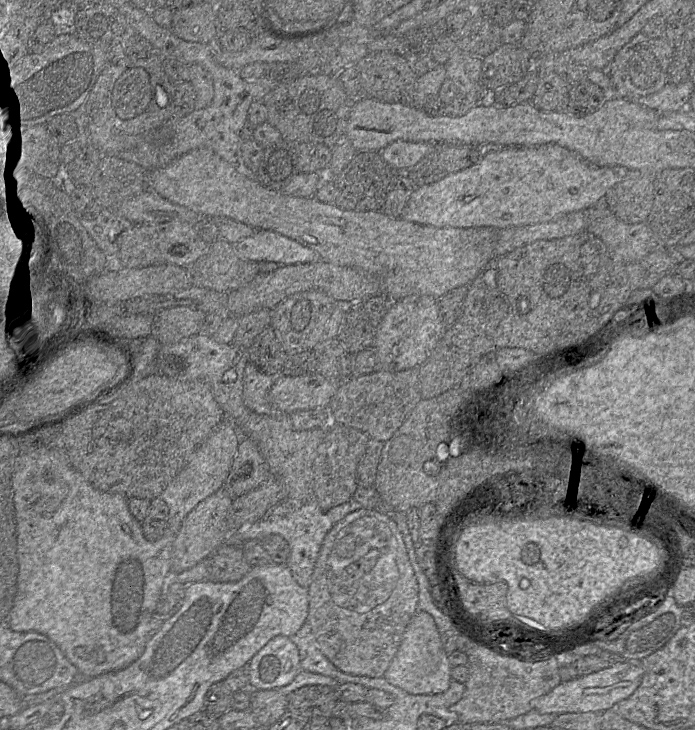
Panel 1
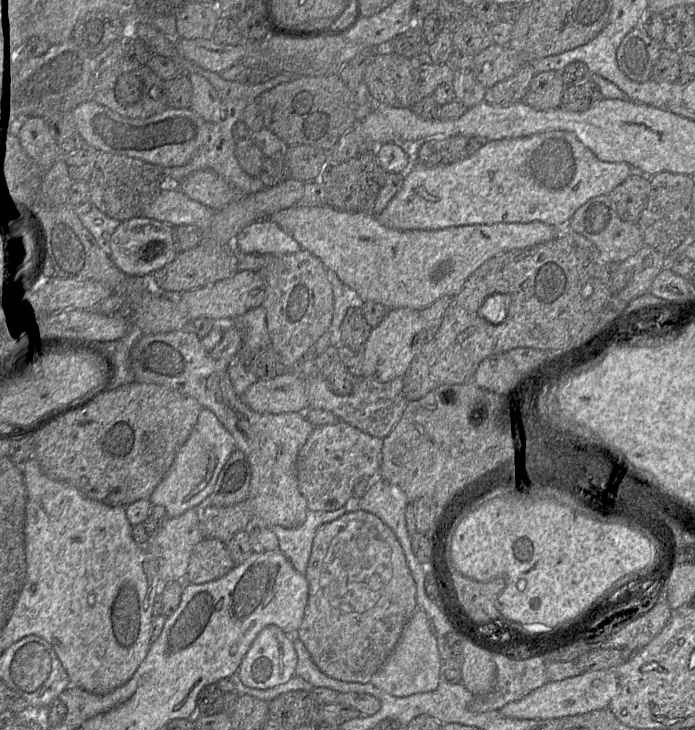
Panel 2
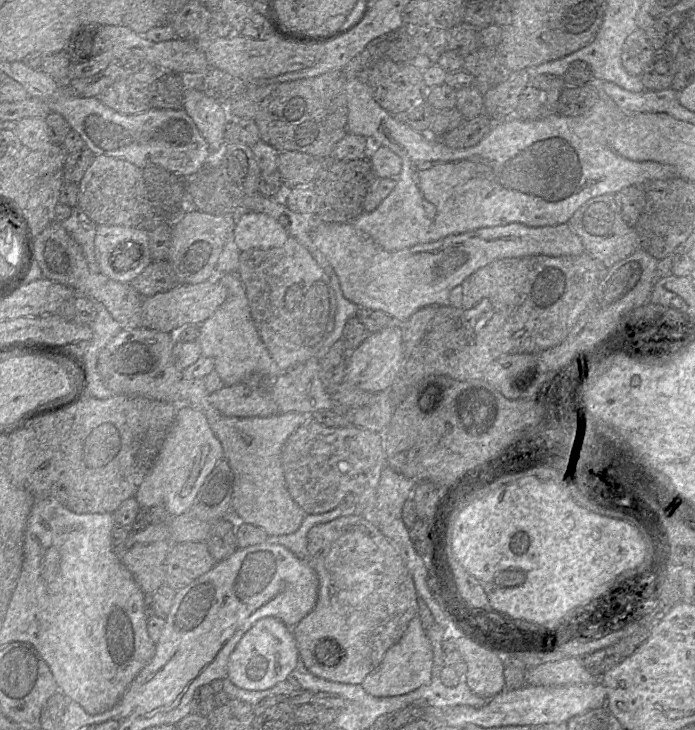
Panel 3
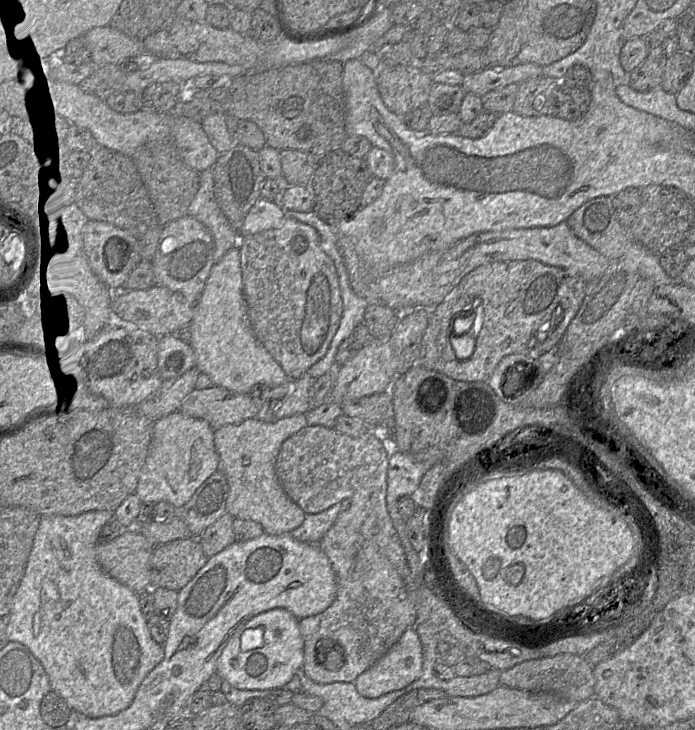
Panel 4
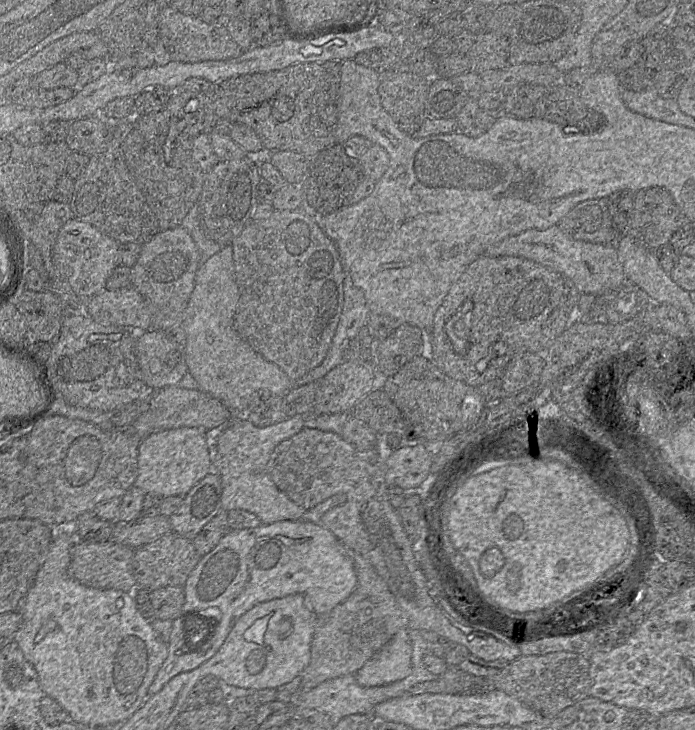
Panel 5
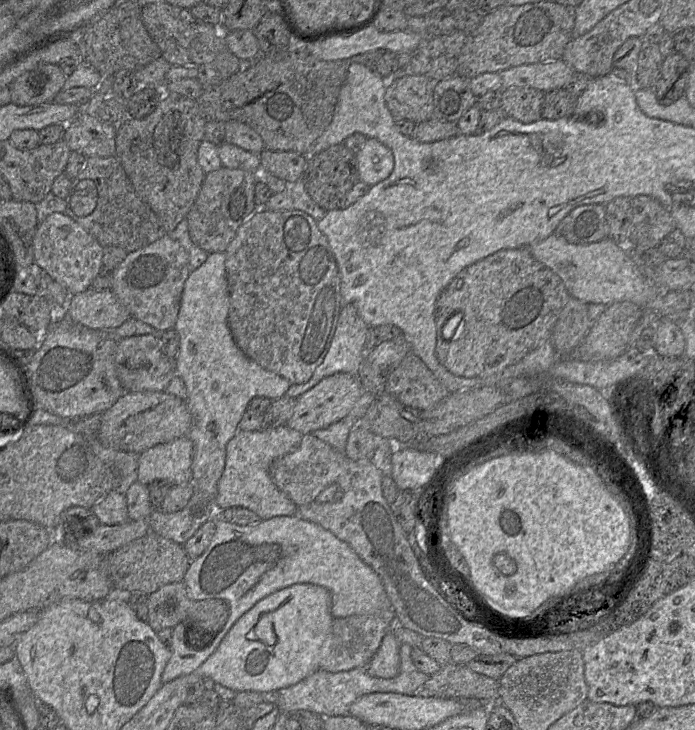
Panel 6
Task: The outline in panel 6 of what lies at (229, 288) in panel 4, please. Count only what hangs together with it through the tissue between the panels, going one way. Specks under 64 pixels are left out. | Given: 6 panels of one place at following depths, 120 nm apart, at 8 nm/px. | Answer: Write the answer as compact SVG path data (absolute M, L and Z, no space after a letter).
M224 252L210 253L205 262L190 272L180 301L180 309L174 329L180 339L180 349L176 358L176 375L182 378L187 388L186 403L193 418L193 424L187 436L193 443L192 477L194 488L214 496L218 491L226 461L226 445L236 434L238 424L246 410L248 401L256 396L276 400L284 396L292 385L280 375L262 368L248 358L236 344L228 324L229 287L225 268Z

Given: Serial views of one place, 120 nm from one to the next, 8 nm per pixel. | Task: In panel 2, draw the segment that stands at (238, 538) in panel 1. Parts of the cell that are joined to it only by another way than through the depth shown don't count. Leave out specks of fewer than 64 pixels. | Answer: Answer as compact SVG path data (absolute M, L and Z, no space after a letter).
M351 497L344 506L334 511L307 511L305 522L296 528L268 526L277 536L279 547L292 566L305 575L317 529L348 512L360 510L359 499Z

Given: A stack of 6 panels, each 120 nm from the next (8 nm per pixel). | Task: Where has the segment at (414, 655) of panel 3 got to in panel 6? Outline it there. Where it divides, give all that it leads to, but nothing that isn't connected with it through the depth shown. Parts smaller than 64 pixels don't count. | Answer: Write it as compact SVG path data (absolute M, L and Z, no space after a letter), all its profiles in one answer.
M393 632L387 633L382 642L367 664L369 675L378 678L393 678L400 670L400 649L401 643Z

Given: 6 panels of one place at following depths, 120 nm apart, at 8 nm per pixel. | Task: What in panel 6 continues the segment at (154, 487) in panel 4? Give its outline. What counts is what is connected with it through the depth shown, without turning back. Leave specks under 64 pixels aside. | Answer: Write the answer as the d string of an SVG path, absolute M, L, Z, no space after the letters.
M187 435L166 443L157 444L139 455L138 479L141 484L148 485L155 480L165 480L171 485L191 483L193 443Z

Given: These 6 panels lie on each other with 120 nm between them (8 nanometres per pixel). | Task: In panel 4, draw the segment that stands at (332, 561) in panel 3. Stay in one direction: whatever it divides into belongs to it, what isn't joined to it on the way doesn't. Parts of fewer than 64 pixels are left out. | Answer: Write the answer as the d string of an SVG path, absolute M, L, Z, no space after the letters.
M333 524L317 545L329 559L331 567L335 573L337 592L334 601L326 610L319 614L299 619L299 629L304 641L302 669L311 680L320 684L354 682L362 672L376 663L393 646L393 644L396 643L406 629L417 625L416 611L404 580L400 577L392 564L381 554L377 545L363 536L360 532L355 529L346 529L345 527Z

